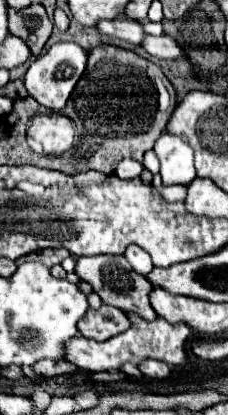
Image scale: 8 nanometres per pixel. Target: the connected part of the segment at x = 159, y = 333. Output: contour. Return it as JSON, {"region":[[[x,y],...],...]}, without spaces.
{"region":[[[158,317],[156,321],[140,319],[138,323],[132,325],[132,329],[128,329],[104,343],[86,339],[82,335],[74,337],[66,345],[66,353],[68,353],[66,361],[78,365],[84,371],[122,369],[126,363],[132,363],[138,367],[144,359],[156,359],[156,361],[162,361],[168,365],[182,365],[182,363],[186,363],[186,349],[182,349],[182,345],[186,345],[188,337],[190,337],[188,325],[170,325],[162,317]]]}

